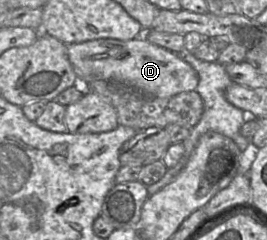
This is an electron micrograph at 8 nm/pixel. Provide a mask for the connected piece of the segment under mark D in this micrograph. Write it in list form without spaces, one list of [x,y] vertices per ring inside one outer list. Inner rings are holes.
[[[143,35],[122,41],[106,38],[67,45],[69,60],[79,83],[88,89],[88,83],[105,80],[129,86],[144,95],[169,98],[176,94],[194,91],[199,83],[196,70],[180,54],[149,42]]]

